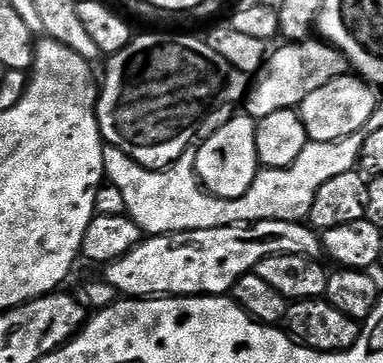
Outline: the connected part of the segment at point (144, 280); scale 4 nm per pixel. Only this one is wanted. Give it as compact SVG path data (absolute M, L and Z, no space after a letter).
M278 220L232 224L215 230L168 232L142 239L130 252L104 265L103 279L125 298L223 296L240 276L250 275L260 260L275 254L299 254L321 260L320 235L308 223Z

